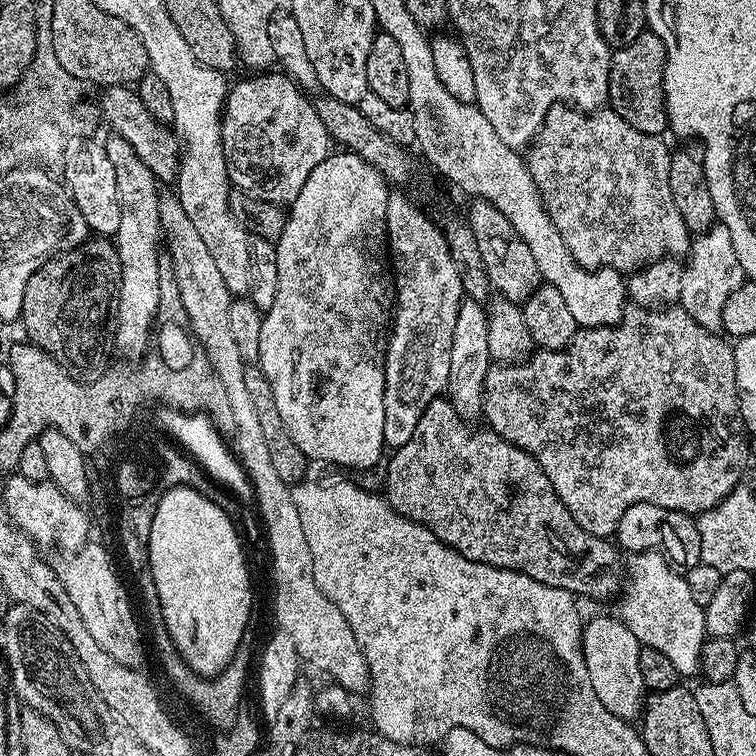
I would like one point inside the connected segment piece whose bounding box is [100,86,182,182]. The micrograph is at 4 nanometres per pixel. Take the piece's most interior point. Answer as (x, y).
(123, 110)

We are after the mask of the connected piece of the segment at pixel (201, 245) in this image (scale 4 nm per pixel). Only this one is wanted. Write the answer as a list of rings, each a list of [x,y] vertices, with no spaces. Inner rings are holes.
[[[175,194],[160,196],[158,218],[167,259],[168,256],[172,259],[172,280],[176,283],[184,316],[188,319],[187,327],[203,349],[204,358],[210,362],[214,374],[218,374],[222,386],[226,386],[226,395],[234,413],[234,434],[230,444],[252,483],[254,504],[260,507],[258,520],[266,533],[267,555],[272,555],[279,631],[290,634],[294,650],[298,650],[305,665],[313,664],[318,671],[332,676],[328,678],[350,693],[367,693],[370,688],[368,663],[358,646],[358,638],[354,638],[354,630],[350,630],[350,622],[346,622],[342,610],[338,610],[338,606],[334,606],[334,602],[330,602],[330,598],[318,590],[318,582],[314,582],[314,558],[310,558],[310,545],[306,543],[306,534],[302,531],[302,518],[298,518],[298,506],[294,506],[292,489],[282,482],[282,478],[278,478],[274,462],[270,462],[270,446],[266,446],[254,401],[250,399],[246,387],[246,363],[238,354],[230,330],[230,306],[234,299],[232,291],[222,279],[214,258],[210,258],[210,249],[206,247],[206,242],[202,242],[202,234],[198,234],[198,229],[190,223],[190,217],[186,210],[182,210],[182,202]]]

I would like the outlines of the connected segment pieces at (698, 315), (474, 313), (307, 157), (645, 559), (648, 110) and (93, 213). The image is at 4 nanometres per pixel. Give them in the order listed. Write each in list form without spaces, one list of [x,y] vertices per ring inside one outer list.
[[[715,223],[706,232],[699,233],[692,241],[692,250],[686,257],[682,274],[682,294],[678,304],[706,330],[719,333],[723,329],[722,310],[726,307],[726,298],[738,290],[746,277],[738,254],[734,254],[734,242],[730,230],[722,223]]]
[[[465,298],[458,310],[458,322],[454,322],[454,338],[450,346],[450,378],[446,389],[447,399],[451,400],[464,420],[475,421],[475,416],[479,417],[483,413],[486,376],[493,366],[485,305],[479,300]]]
[[[252,74],[249,80],[238,81],[226,92],[220,133],[224,157],[228,163],[228,179],[239,191],[254,194],[266,202],[288,206],[298,198],[302,186],[306,186],[310,170],[314,170],[314,166],[329,156],[330,137],[326,126],[322,126],[322,118],[318,118],[315,103],[305,95],[299,84],[283,74],[262,75],[266,74]]]
[[[638,552],[626,564],[619,619],[638,638],[641,646],[662,650],[681,678],[700,672],[700,651],[706,639],[704,608],[694,602],[687,579],[658,552]]]
[[[645,30],[630,42],[612,53],[610,82],[608,83],[608,104],[611,111],[618,113],[634,130],[642,130],[647,136],[663,137],[669,131],[668,107],[664,97],[664,67],[666,46],[658,34]]]
[[[77,138],[66,146],[66,154],[62,161],[63,183],[72,195],[74,206],[86,218],[86,226],[97,237],[115,237],[118,230],[118,222],[121,221],[121,213],[118,210],[117,180],[114,178],[114,169],[106,154],[103,143],[98,139],[84,140]]]

